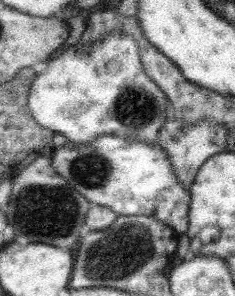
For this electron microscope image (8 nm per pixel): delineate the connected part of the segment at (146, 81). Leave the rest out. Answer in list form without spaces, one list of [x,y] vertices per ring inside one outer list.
[[[112,31],[106,37],[103,37],[100,41],[94,43],[85,43],[85,41],[78,41],[76,44],[68,47],[66,50],[62,50],[61,47],[54,51],[48,62],[48,69],[44,73],[36,75],[36,78],[30,84],[29,96],[28,96],[28,109],[32,114],[32,117],[42,126],[44,129],[49,129],[55,133],[64,135],[68,142],[71,144],[90,143],[101,135],[116,135],[123,136],[124,138],[135,139],[136,141],[143,141],[144,143],[154,143],[159,137],[160,128],[166,123],[170,114],[170,103],[166,94],[152,81],[152,79],[146,76],[142,66],[142,61],[139,56],[139,49],[136,40],[125,33],[120,31]]]

